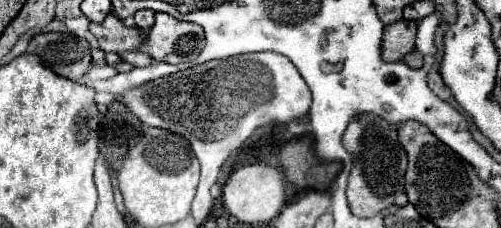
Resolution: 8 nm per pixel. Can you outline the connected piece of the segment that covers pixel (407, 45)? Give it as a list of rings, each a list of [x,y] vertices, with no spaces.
[[[398,20],[384,28],[382,36],[382,60],[384,62],[398,62],[408,52],[414,50],[414,38],[416,38],[416,22]]]

